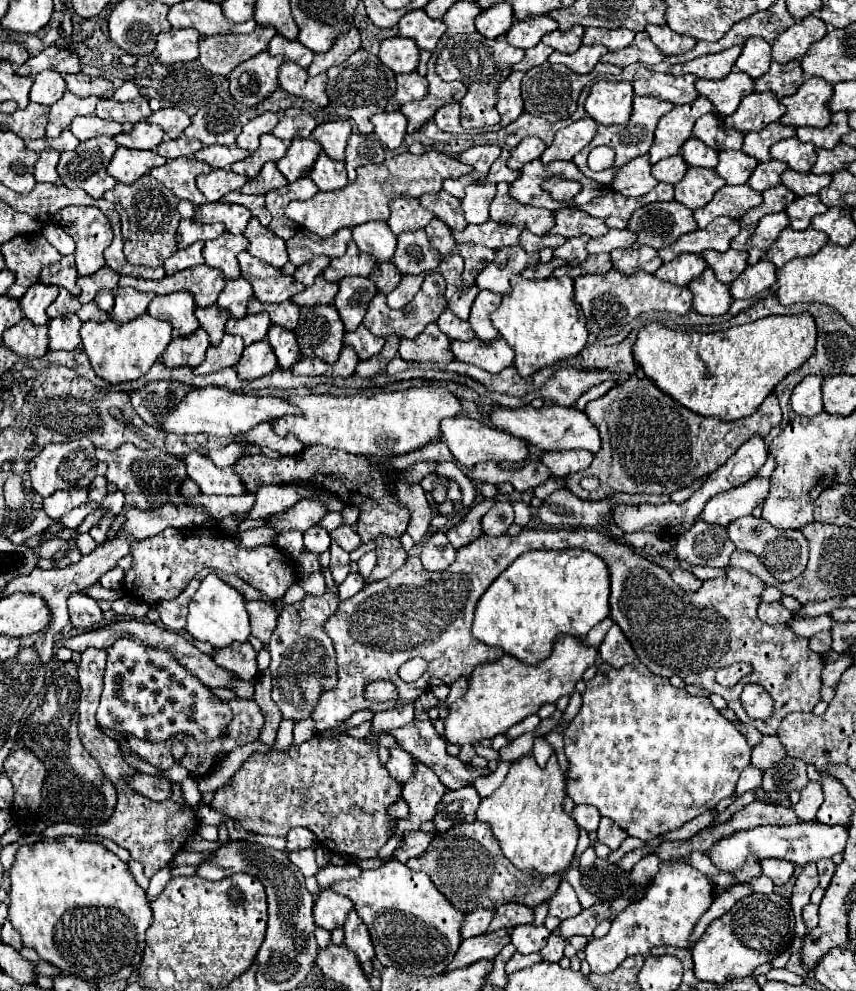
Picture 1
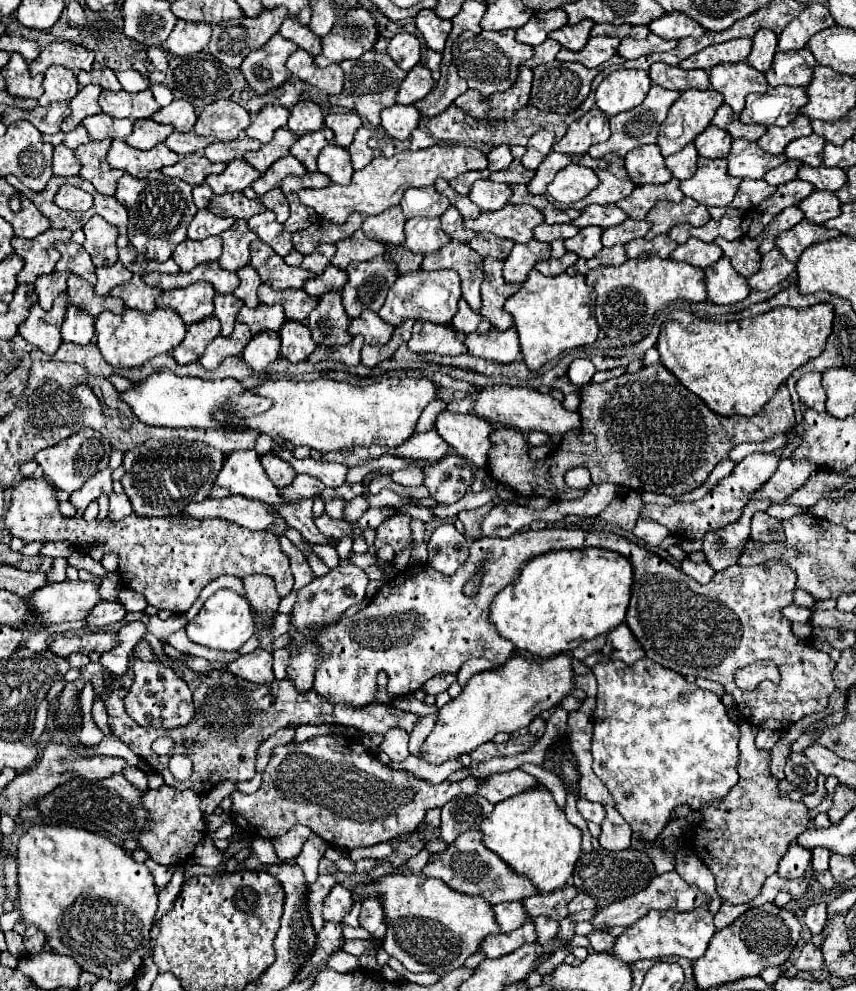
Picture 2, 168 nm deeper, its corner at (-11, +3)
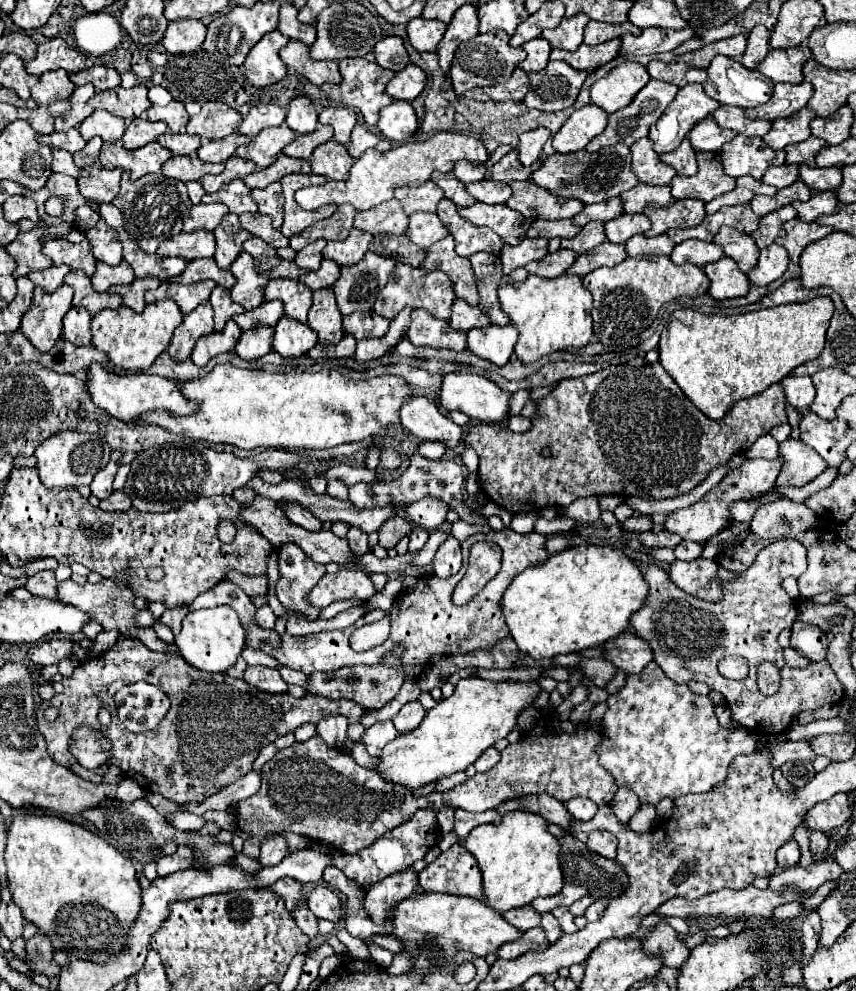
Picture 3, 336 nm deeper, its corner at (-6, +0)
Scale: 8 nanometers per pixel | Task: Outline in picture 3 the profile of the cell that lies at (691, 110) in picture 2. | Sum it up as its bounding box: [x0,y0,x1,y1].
[649,83,719,155]

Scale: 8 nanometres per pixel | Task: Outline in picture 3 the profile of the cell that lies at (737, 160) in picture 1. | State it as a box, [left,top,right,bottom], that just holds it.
[721,135,785,179]

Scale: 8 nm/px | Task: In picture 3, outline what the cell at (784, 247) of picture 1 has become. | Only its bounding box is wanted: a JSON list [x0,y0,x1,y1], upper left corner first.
[777,219,833,265]

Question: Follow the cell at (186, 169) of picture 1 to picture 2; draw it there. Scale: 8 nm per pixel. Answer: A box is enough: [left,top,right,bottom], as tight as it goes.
[162,154,226,186]

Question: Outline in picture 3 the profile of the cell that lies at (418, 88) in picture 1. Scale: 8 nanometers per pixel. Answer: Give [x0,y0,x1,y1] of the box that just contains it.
[387,63,425,101]

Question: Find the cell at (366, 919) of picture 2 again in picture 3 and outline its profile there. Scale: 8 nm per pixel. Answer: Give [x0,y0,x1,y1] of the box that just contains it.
[365,867,417,923]

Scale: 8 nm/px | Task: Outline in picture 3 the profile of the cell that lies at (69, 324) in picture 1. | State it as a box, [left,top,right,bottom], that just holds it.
[63,307,91,347]

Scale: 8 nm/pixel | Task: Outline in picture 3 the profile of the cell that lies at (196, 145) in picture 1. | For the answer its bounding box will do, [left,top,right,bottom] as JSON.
[157,131,201,155]

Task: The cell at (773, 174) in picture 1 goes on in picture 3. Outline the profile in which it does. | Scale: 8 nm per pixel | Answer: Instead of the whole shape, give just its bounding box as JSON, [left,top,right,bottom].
[763,165,799,189]

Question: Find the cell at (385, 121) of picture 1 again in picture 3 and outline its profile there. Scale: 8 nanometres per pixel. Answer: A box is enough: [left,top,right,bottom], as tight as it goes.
[377,101,419,141]

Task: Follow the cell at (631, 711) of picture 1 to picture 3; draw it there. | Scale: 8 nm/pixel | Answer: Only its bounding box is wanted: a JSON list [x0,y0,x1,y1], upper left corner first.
[597,663,755,805]

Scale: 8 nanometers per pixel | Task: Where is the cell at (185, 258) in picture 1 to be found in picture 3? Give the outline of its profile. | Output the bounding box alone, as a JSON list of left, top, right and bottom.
[157,231,215,261]

